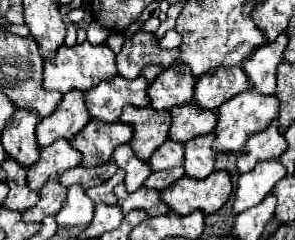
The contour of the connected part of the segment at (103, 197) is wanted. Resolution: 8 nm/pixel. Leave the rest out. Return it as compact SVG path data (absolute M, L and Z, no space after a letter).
M117 170L115 176L111 176L105 184L101 186L95 186L95 188L89 188L87 190L87 196L95 202L95 204L115 204L115 196L113 196L113 188L117 184L123 182L123 170Z

